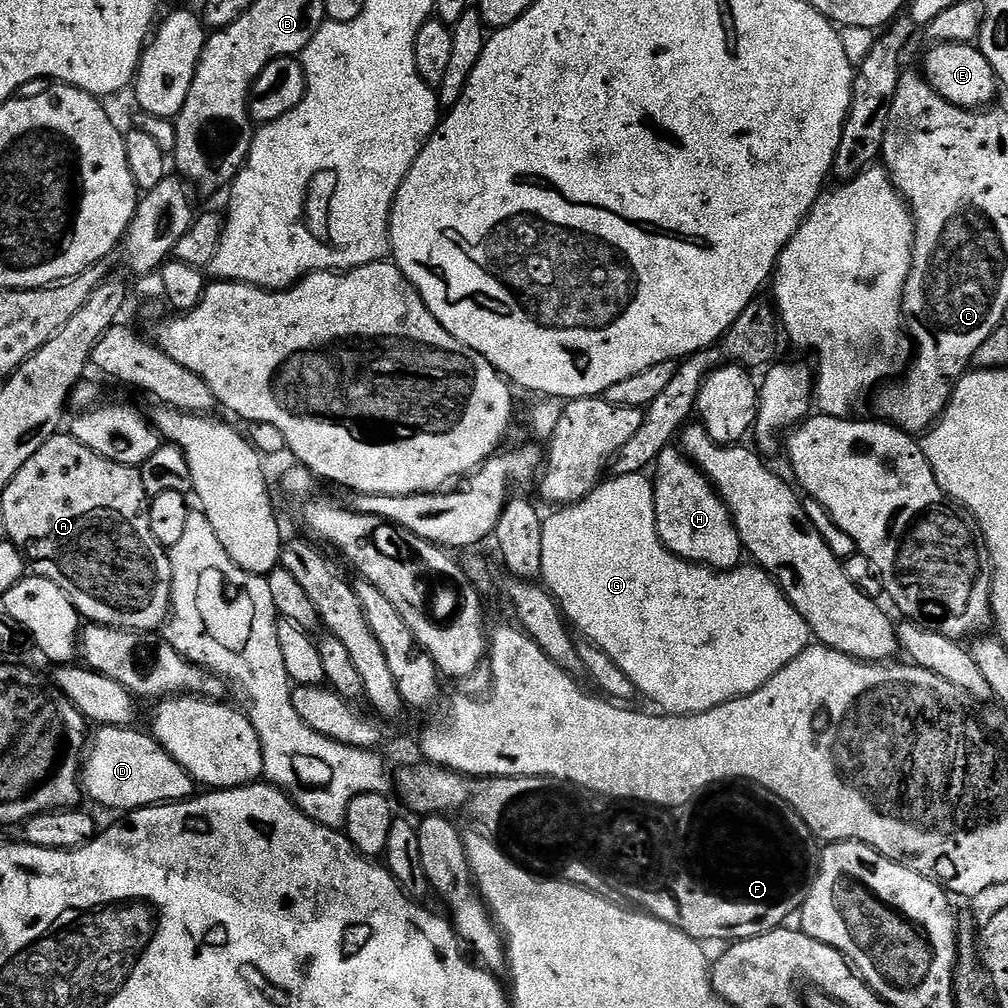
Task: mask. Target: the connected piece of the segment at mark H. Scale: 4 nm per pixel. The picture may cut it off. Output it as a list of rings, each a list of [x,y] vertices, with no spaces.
[[[670,446],[654,465],[654,502],[656,529],[660,541],[676,556],[703,564],[706,568],[727,570],[741,563],[740,535],[728,513],[728,507],[707,476],[684,455],[679,447]]]

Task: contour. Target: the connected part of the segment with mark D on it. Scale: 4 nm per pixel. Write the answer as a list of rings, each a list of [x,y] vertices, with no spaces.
[[[100,726],[91,733],[80,770],[83,795],[104,808],[117,808],[120,814],[134,812],[137,808],[151,808],[153,804],[189,799],[194,792],[192,775],[182,770],[182,766],[178,766],[178,762],[170,758],[147,731],[136,730],[132,726]]]

